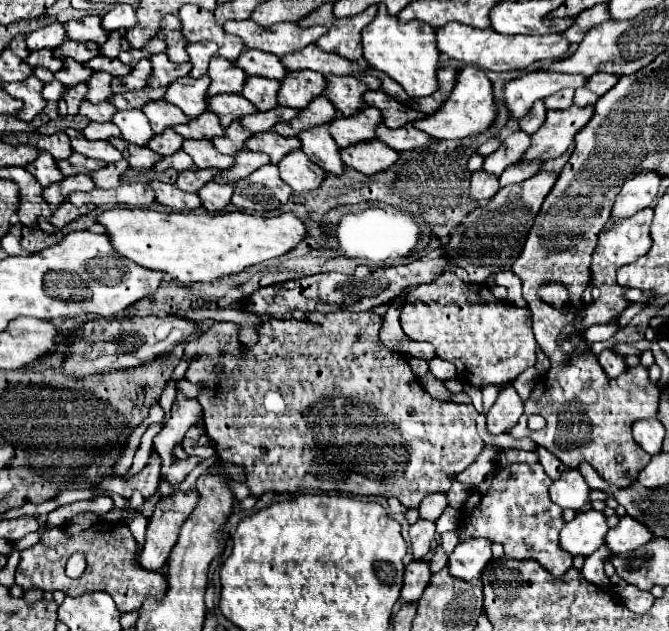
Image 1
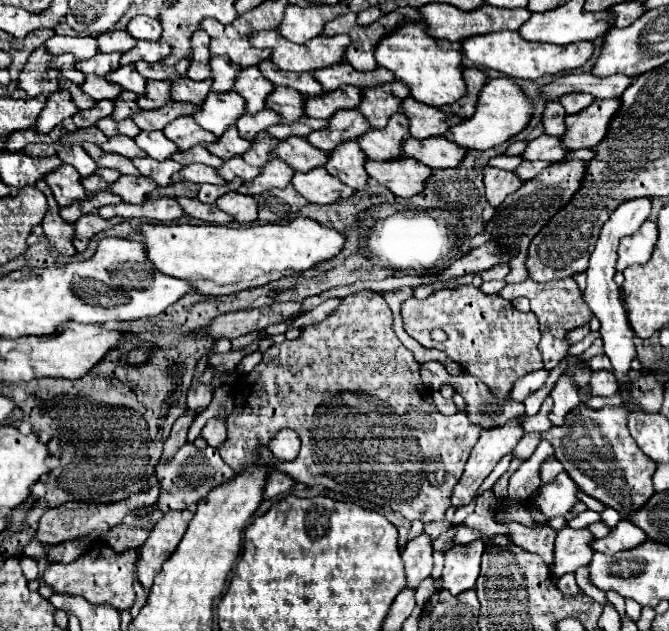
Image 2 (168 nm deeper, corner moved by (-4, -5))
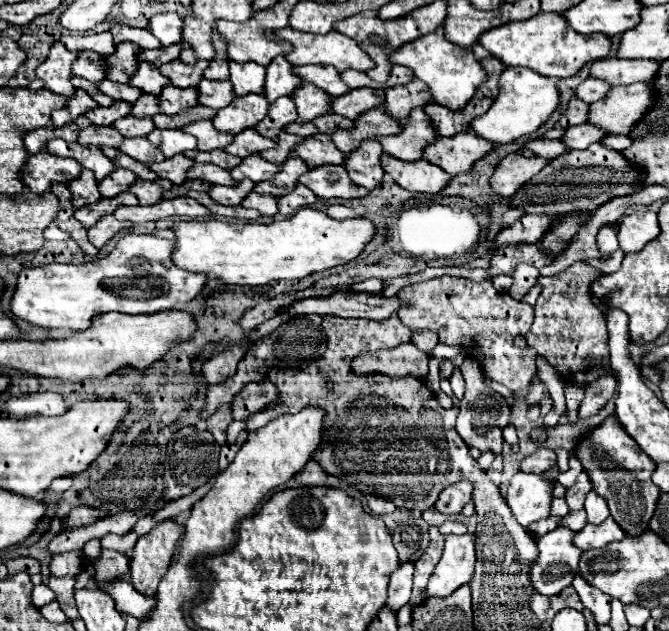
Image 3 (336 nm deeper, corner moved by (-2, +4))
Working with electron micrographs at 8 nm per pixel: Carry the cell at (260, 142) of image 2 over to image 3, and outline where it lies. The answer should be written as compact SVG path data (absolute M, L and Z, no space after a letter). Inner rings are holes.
M284 131L284 135L280 135L280 139L278 139L276 149L264 151L264 159L268 159L270 163L276 163L276 165L282 165L288 157L292 157L294 147L300 145L302 141L304 141L304 137L300 137L300 135L290 135L290 133Z

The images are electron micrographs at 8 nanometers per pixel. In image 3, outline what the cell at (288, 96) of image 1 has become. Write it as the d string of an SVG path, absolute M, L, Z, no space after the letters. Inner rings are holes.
M352 89L348 95L334 99L332 111L348 119L358 119L362 113L382 107L384 97L386 93L382 89Z

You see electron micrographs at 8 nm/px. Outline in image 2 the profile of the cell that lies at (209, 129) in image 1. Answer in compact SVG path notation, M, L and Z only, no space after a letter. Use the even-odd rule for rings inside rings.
M236 126L226 128L226 132L224 132L216 142L206 144L206 150L208 150L210 154L222 158L222 160L226 160L226 158L230 158L230 156L236 156L236 154L240 154L240 152L246 152L248 148L250 148L250 142L238 136Z

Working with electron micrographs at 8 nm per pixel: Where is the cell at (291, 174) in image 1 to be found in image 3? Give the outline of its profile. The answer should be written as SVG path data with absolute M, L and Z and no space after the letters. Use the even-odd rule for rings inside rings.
M318 167L300 177L302 185L308 185L320 199L360 199L370 191L356 185L344 167Z

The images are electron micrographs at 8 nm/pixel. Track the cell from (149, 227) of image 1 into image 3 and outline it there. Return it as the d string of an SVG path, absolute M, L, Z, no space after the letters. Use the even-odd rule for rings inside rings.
M304 207L296 215L274 221L270 225L262 223L224 223L224 221L178 221L172 227L176 235L176 249L174 249L174 263L182 269L194 273L206 273L210 277L220 279L222 283L230 285L268 285L278 279L302 279L312 273L320 273L332 269L336 265L344 265L358 257L366 243L370 243L376 235L376 225L364 217L342 219L336 221L328 217L324 211Z

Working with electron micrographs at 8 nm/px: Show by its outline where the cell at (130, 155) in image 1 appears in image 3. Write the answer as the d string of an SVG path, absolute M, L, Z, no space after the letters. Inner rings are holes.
M176 155L172 159L166 159L164 163L152 163L150 169L156 171L158 177L162 177L162 179L170 179L174 185L182 185L186 181L186 173L192 165L194 165L192 159L188 159L184 155Z

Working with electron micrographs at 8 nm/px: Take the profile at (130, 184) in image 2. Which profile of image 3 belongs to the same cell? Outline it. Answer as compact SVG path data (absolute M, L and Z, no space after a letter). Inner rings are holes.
M138 179L136 187L132 187L132 193L138 197L140 205L156 205L162 199L164 189L158 183L154 183L154 181Z

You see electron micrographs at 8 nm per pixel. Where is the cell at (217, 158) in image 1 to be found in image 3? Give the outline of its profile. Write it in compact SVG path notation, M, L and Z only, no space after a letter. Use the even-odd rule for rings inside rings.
M252 155L252 159L242 159L240 167L236 167L236 171L230 171L230 175L236 181L252 179L254 183L260 183L260 181L270 181L278 171L280 171L280 165L270 163L260 155Z

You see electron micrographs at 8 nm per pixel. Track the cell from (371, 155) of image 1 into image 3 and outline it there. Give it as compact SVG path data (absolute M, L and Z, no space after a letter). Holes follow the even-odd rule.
M382 155L382 167L400 187L412 193L436 195L452 181L452 175L446 175L446 171L440 171L440 167L426 159L402 161L390 155Z

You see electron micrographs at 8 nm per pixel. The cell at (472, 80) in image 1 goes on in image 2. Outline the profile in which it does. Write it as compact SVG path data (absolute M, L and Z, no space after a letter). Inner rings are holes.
M490 78L486 80L486 84L478 94L474 114L450 128L450 140L462 148L488 150L518 134L528 124L530 116L532 116L532 102L510 78Z

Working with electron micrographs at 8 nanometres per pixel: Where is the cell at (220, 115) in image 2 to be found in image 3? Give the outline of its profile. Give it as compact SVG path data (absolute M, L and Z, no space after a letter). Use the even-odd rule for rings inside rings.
M264 95L238 97L232 107L218 111L214 117L214 127L232 135L238 135L246 129L254 129L268 115L268 99Z

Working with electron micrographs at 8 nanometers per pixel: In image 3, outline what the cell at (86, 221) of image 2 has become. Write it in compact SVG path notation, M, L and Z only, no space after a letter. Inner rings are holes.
M106 215L104 219L100 219L100 223L92 229L88 229L88 239L92 241L94 247L104 247L118 231L122 229L130 229L132 223L124 223L124 221L118 221L114 219L114 215Z

